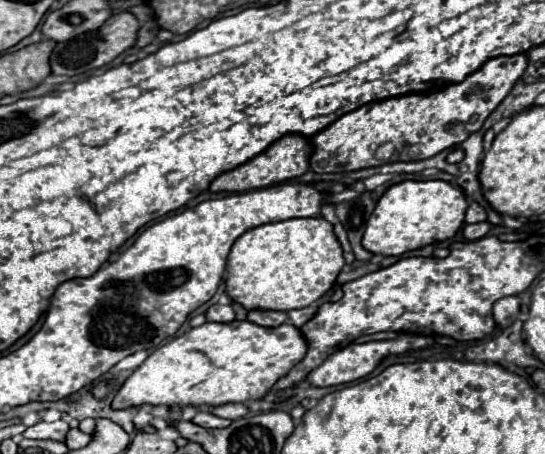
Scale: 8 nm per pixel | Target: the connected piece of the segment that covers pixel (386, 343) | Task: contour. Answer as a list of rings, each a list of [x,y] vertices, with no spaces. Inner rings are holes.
[[[399,333],[395,340],[383,340],[383,342],[365,342],[365,344],[349,344],[337,352],[333,352],[313,374],[309,374],[309,382],[313,386],[339,386],[339,384],[349,384],[357,382],[365,376],[369,376],[379,362],[389,355],[401,355],[409,350],[421,348],[424,345],[424,336]]]

